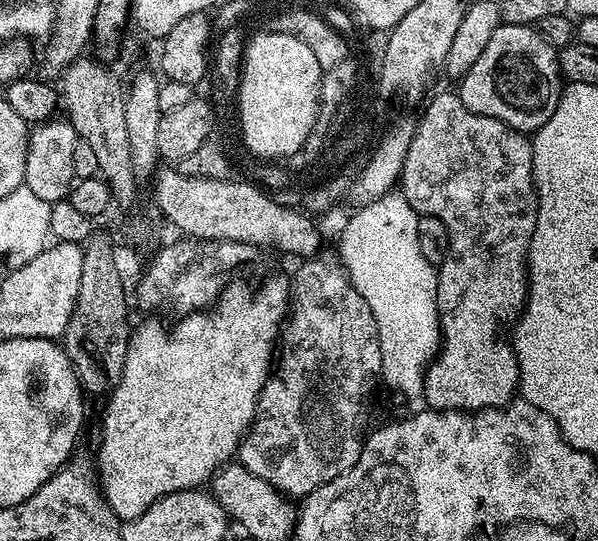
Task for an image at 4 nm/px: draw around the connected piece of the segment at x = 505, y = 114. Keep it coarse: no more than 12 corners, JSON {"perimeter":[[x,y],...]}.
{"perimeter":[[502,23],[460,79],[471,111],[532,134],[561,98],[558,50]]}

